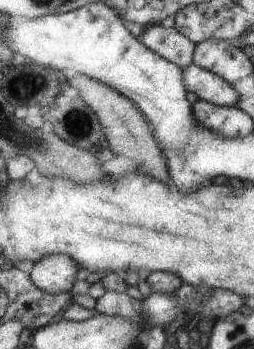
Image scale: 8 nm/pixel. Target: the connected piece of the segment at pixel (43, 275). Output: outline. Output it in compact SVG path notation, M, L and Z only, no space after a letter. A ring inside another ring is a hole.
M54 254L35 263L30 277L39 290L60 295L71 292L77 281L78 268L70 256Z

